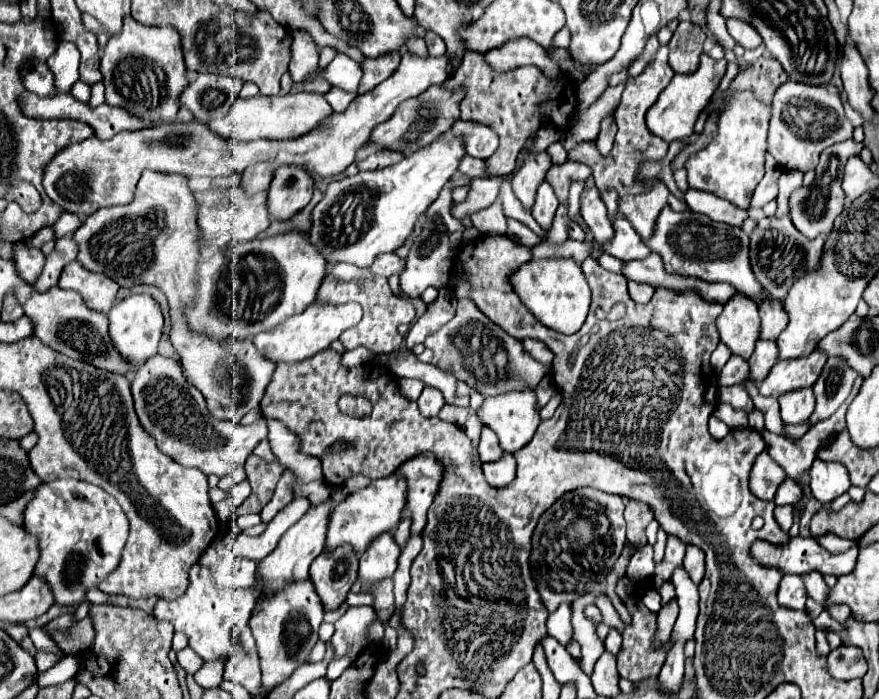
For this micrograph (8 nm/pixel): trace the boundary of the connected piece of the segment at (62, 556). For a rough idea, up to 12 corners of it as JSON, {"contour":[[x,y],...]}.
{"contour":[[65,478],[41,484],[25,530],[57,604],[83,602],[129,536],[119,502]]}

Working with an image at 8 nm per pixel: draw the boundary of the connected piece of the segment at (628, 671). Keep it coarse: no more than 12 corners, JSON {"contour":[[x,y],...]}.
{"contour":[[627,602],[631,626],[617,658],[621,678],[657,678],[669,648],[651,646],[657,614]]}

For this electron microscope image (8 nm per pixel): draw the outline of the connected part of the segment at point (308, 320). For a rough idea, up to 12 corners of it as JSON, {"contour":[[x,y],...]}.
{"contour":[[313,302],[255,336],[273,362],[327,350],[361,320],[359,304]]}

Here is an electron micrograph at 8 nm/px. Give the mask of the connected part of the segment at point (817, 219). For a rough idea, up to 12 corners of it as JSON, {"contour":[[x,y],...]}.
{"contour":[[863,144],[825,148],[815,182],[789,196],[791,222],[809,240],[827,236],[843,210],[845,162]]}

